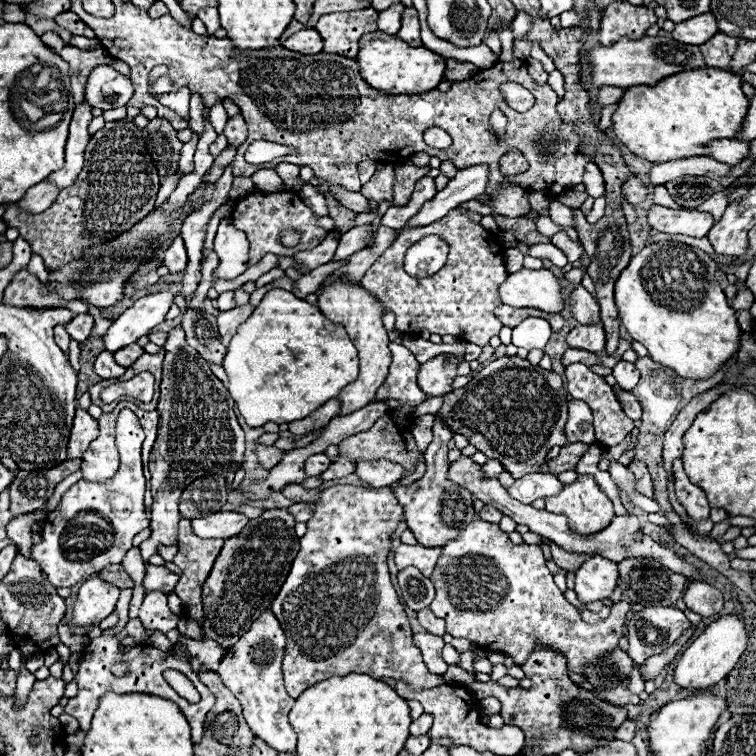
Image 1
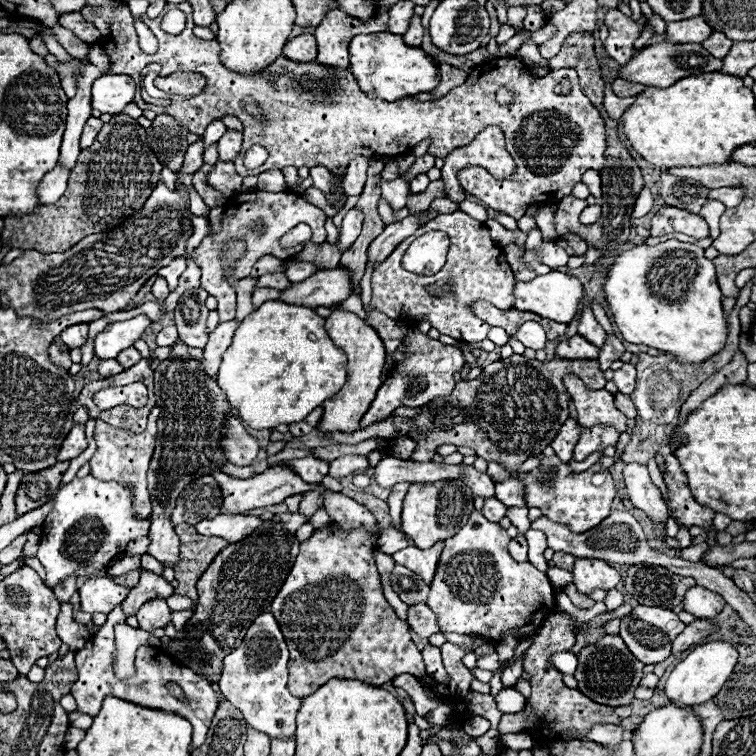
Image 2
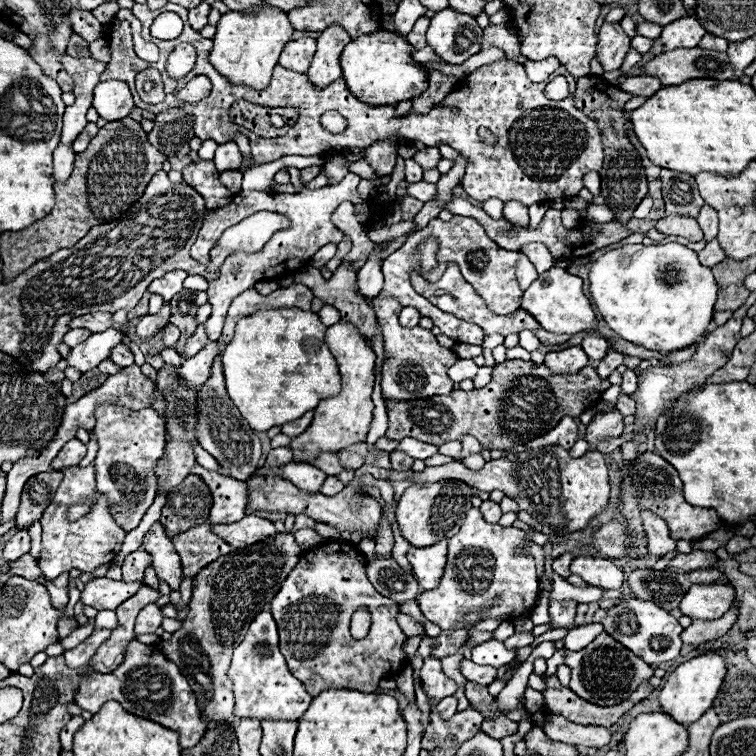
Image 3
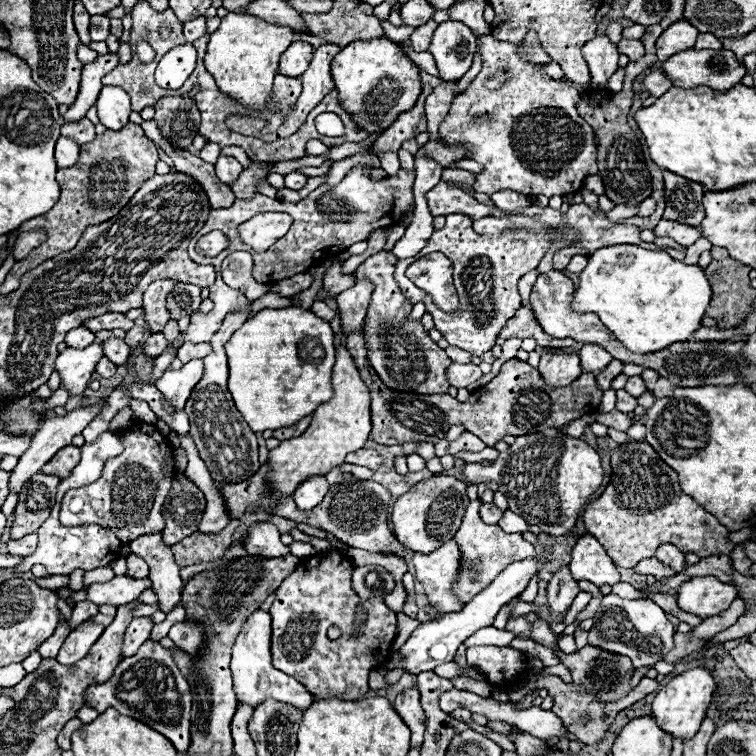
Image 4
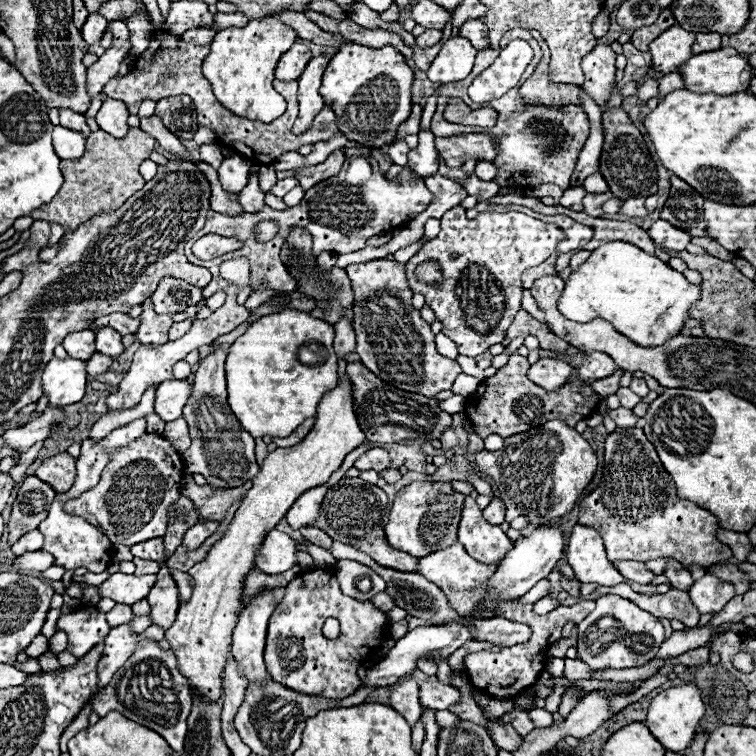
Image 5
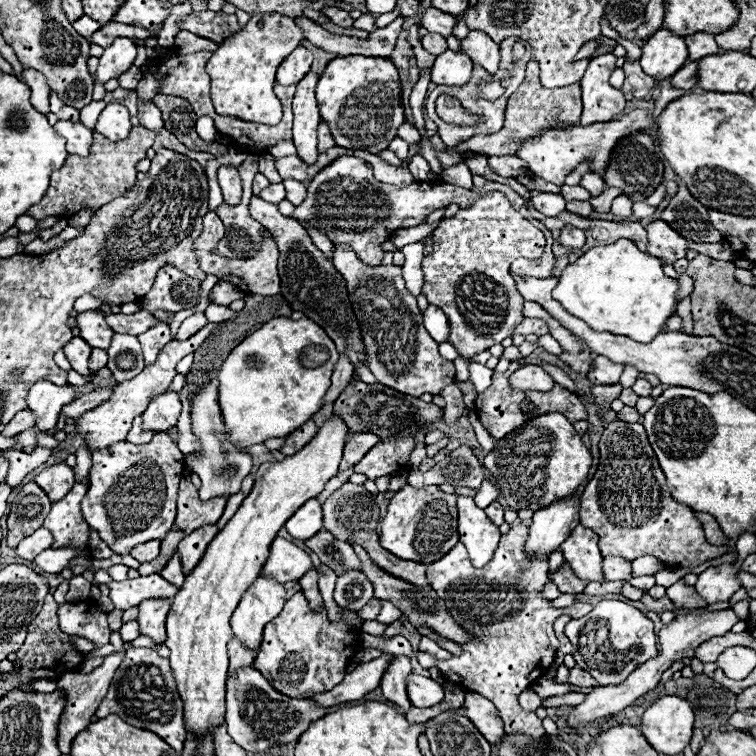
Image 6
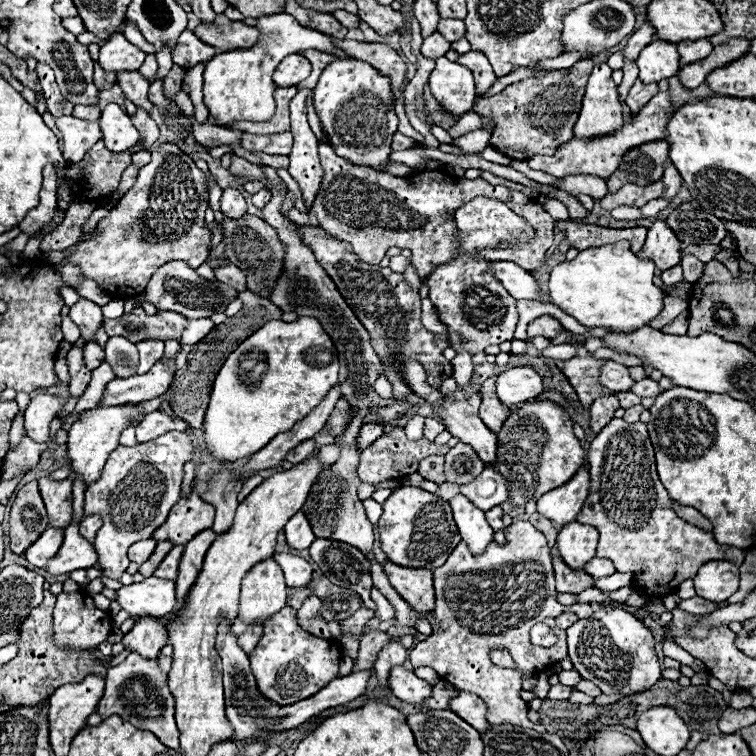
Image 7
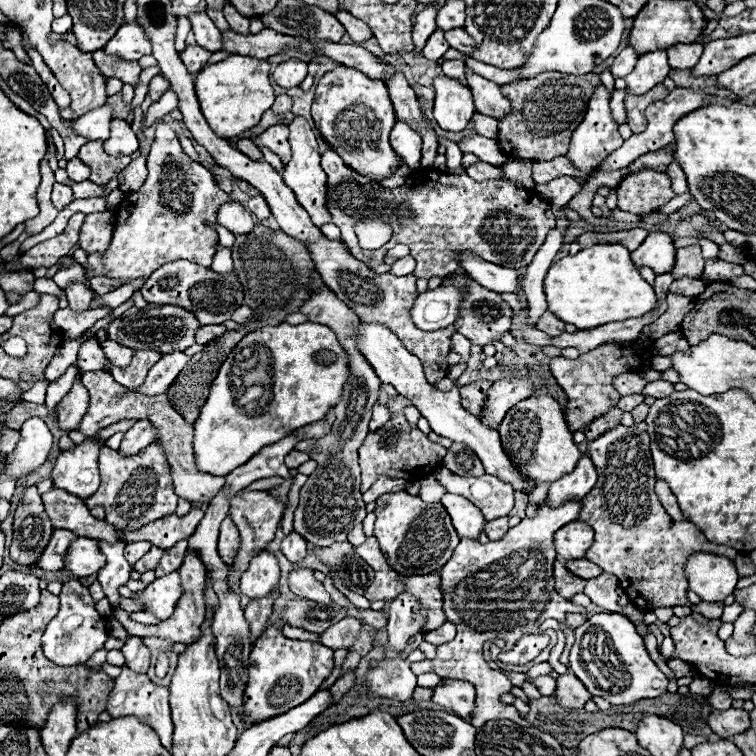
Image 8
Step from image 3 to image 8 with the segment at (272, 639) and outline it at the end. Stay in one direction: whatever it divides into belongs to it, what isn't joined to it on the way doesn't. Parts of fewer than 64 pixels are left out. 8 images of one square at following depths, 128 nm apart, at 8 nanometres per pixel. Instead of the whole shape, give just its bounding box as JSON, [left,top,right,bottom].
[240,550,280,600]

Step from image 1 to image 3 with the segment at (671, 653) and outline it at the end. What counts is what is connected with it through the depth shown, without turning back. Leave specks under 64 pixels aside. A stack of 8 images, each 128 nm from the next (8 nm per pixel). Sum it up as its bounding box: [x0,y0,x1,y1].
[680,608,738,646]

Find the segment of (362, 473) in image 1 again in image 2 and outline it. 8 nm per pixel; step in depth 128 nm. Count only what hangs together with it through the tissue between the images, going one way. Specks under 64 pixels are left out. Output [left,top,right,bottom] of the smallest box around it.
[374,456,460,488]

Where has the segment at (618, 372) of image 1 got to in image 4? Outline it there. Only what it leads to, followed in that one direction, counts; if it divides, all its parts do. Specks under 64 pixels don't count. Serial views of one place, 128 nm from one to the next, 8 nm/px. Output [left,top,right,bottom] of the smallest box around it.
[624,376,646,398]

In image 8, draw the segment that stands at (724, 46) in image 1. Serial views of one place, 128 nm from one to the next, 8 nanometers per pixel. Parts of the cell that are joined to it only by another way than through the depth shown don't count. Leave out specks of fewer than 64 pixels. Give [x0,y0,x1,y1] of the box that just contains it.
[668,44,704,68]

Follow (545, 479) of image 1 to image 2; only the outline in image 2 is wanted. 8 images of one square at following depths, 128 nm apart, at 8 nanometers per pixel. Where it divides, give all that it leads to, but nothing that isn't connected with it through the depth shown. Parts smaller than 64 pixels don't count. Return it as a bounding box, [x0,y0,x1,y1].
[496,478,526,506]

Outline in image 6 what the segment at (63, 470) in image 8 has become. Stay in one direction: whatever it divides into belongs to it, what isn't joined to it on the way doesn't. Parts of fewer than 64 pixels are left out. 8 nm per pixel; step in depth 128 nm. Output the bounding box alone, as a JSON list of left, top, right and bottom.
[76,322,222,452]

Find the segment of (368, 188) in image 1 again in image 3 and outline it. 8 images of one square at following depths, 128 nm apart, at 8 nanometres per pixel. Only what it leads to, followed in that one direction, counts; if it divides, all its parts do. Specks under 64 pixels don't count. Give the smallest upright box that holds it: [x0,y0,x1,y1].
[406,182,436,202]

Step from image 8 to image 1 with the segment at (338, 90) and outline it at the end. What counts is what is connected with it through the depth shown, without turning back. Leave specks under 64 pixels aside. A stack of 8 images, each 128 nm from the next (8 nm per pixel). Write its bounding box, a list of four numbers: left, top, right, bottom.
[358,32,446,94]

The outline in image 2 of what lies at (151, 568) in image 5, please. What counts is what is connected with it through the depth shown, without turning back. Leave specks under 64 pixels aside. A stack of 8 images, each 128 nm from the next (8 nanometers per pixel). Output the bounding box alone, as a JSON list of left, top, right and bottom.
[112,536,150,588]

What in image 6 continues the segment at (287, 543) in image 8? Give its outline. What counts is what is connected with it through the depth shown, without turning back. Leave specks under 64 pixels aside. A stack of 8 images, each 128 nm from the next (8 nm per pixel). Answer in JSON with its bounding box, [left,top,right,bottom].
[286,498,322,540]

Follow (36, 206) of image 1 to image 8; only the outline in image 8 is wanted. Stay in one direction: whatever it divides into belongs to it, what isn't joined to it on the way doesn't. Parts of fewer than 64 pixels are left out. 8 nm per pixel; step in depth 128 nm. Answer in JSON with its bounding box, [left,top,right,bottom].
[64,106,112,140]

